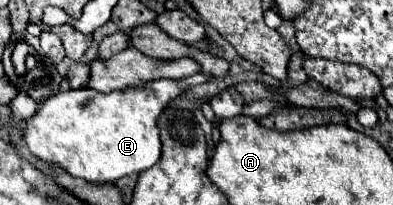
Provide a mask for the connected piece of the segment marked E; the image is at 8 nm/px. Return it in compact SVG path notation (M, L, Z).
M197 73L189 79L169 79L169 81L155 81L155 83L145 83L142 87L129 87L125 90L111 91L109 95L103 95L93 89L69 89L61 91L53 97L49 97L41 109L27 121L25 127L25 143L31 155L45 163L55 163L61 169L65 169L71 177L83 179L87 183L113 183L125 175L131 173L141 173L149 167L153 167L159 161L161 155L161 139L159 139L159 129L157 129L157 117L163 111L163 107L175 99L179 93L183 93L191 85L201 85L207 83L209 75Z

